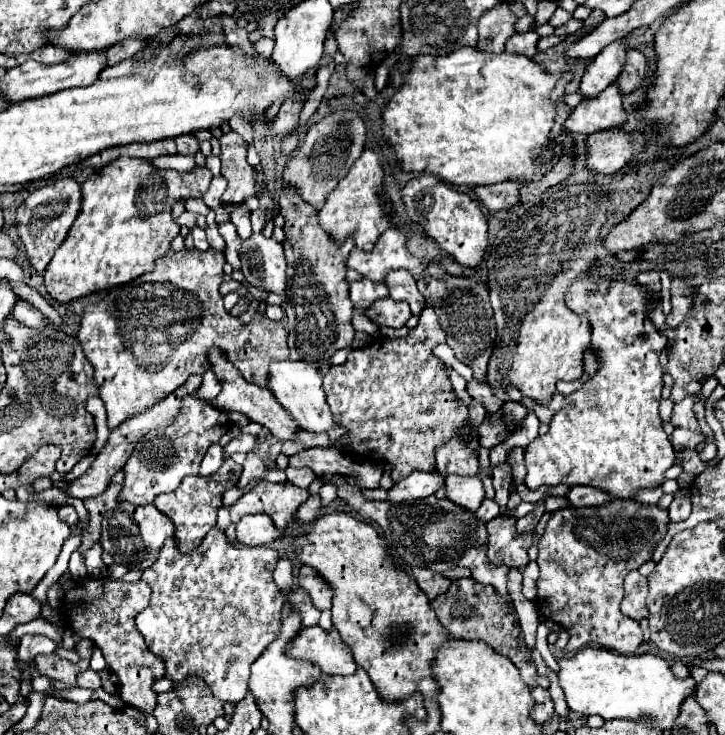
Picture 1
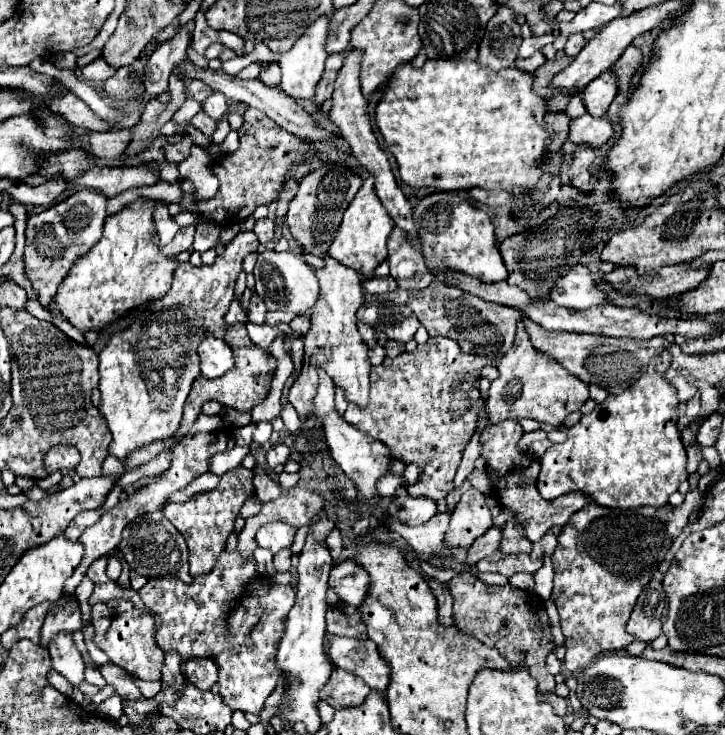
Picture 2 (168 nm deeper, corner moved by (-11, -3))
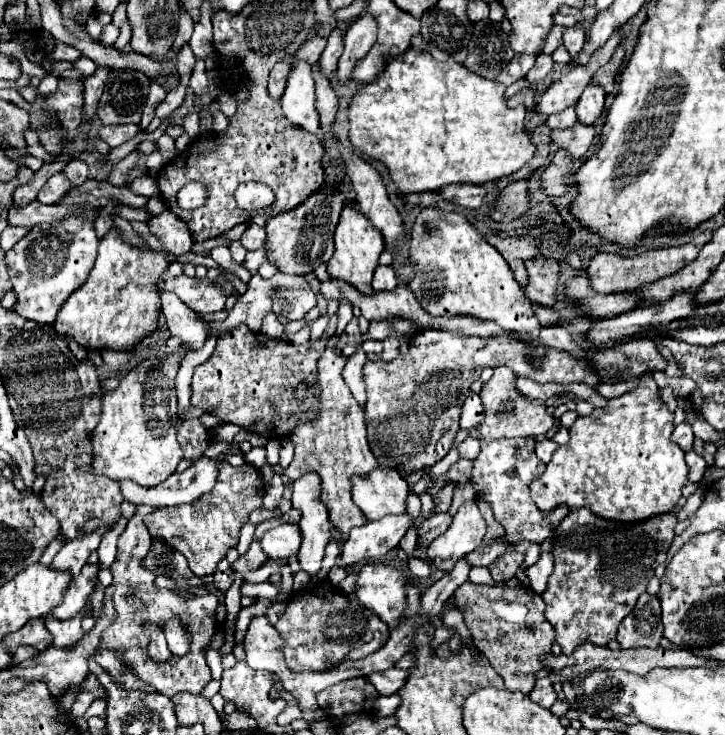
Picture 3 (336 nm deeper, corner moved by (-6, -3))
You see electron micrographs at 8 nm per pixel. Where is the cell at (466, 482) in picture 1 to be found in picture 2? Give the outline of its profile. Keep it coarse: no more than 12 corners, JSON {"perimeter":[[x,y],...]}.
{"perimeter":[[482,494],[458,502],[444,546],[470,548],[492,526]]}

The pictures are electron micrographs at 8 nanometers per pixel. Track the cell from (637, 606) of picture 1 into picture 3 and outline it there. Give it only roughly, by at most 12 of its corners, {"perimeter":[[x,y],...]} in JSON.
{"perimeter":[[645,592],[621,622],[621,648],[659,648],[661,602]]}

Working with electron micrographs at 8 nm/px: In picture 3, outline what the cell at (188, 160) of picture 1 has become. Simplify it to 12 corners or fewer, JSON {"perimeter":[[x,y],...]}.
{"perimeter":[[57,172],[37,194],[41,204],[57,204],[73,184]]}

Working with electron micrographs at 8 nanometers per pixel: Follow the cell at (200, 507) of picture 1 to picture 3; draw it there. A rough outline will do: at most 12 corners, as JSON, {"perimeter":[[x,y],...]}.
{"perimeter":[[219,460],[211,492],[157,508],[151,534],[203,578],[263,506],[255,466]]}

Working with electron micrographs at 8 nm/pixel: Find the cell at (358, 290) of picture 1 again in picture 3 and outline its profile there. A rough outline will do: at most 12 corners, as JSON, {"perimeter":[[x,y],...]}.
{"perimeter":[[377,266],[373,290],[393,290],[397,286],[391,266]]}

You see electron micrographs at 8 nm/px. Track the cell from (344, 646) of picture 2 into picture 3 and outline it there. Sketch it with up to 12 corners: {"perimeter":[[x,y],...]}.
{"perimeter":[[393,666],[367,678],[379,694],[389,696],[403,686],[407,670]]}

